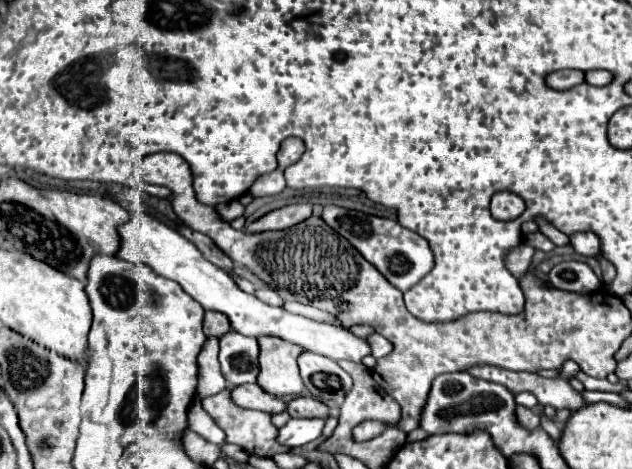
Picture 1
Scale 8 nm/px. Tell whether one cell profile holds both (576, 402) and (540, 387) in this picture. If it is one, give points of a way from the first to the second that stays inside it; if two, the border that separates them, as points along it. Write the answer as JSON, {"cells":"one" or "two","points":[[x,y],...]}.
{"cells":"one","points":[[542,396]]}

